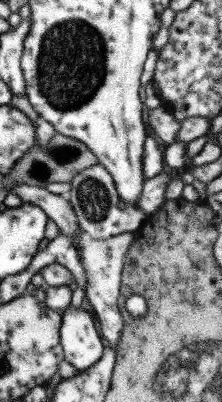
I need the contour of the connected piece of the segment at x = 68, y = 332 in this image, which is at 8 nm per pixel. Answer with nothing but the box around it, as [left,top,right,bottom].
[59,304,104,370]

